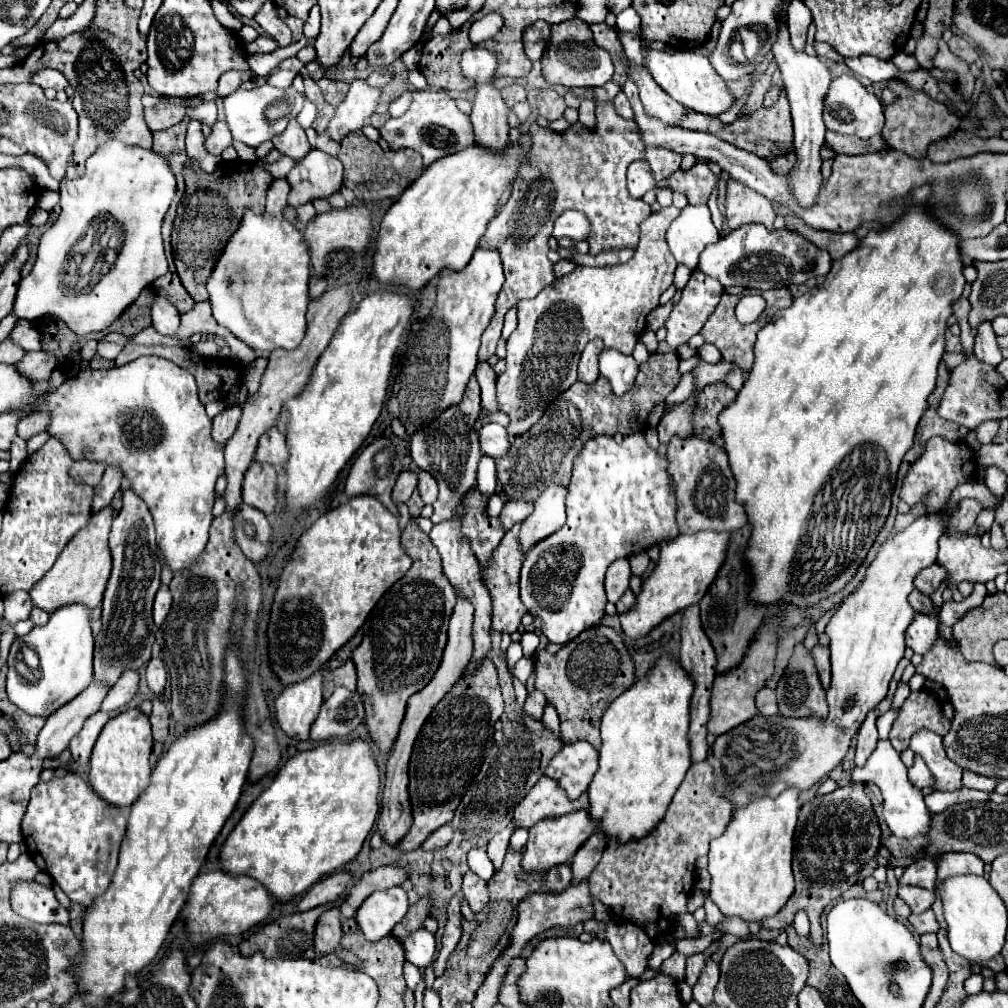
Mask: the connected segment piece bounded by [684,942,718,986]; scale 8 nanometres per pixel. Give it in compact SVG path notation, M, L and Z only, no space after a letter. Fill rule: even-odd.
M714 942L706 952L702 952L702 954L694 954L694 956L688 956L688 960L686 960L686 978L684 978L684 982L688 984L688 986L694 986L696 984L696 980L698 980L698 976L700 976L700 972L702 972L702 966L704 966L704 962L706 962L706 958L710 958L710 954L714 952L718 948L718 942Z

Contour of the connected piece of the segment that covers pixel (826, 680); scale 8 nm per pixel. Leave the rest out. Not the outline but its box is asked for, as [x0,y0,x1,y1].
[812,644,830,688]

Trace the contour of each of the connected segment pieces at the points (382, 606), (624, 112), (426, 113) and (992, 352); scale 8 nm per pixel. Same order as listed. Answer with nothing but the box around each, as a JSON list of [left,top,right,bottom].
[[352,522,456,754],[612,92,634,118],[380,90,474,166],[974,322,1002,366]]

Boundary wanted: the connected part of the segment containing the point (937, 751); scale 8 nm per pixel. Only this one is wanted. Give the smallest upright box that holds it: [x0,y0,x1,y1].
[910,730,962,792]

